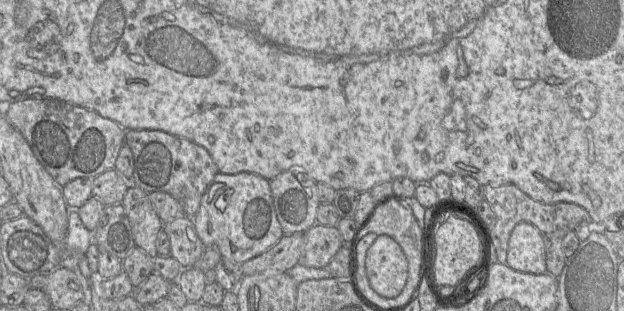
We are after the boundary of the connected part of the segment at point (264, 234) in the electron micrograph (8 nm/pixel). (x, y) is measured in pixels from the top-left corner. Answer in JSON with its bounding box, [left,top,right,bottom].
[193,172,284,264]

